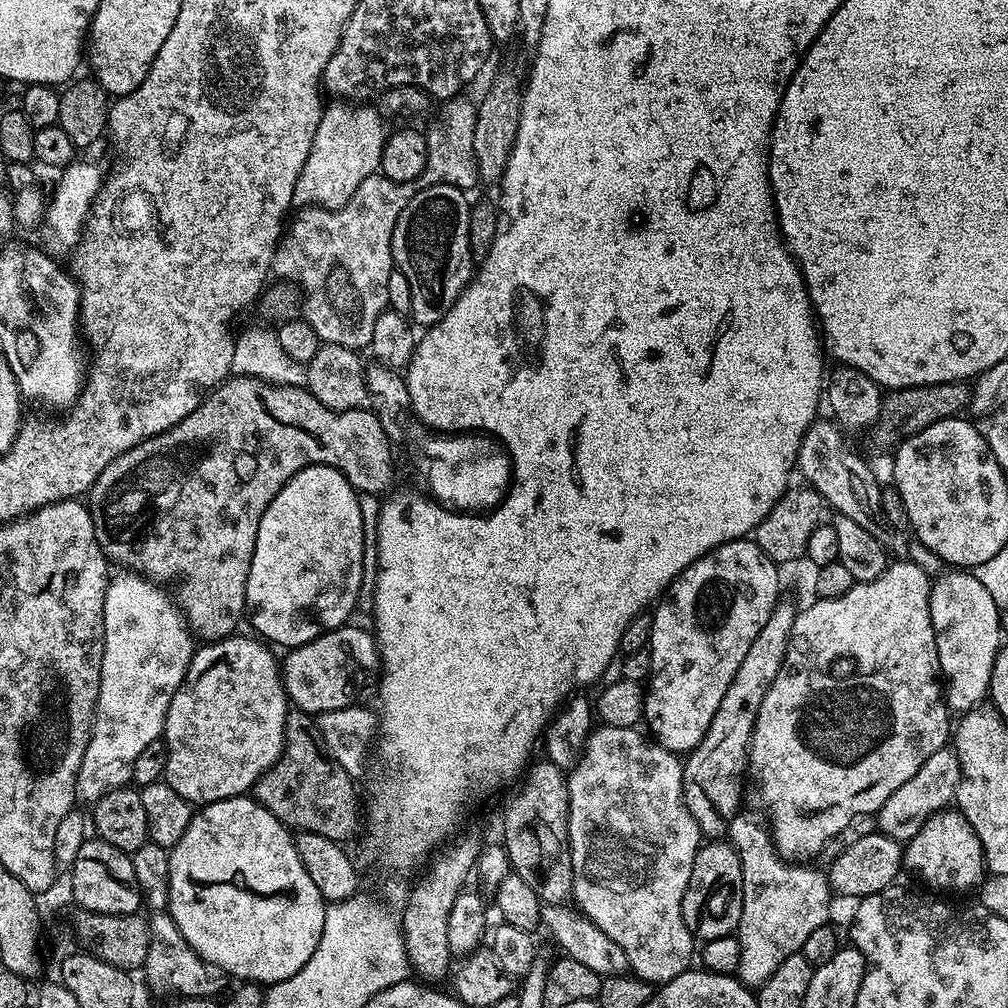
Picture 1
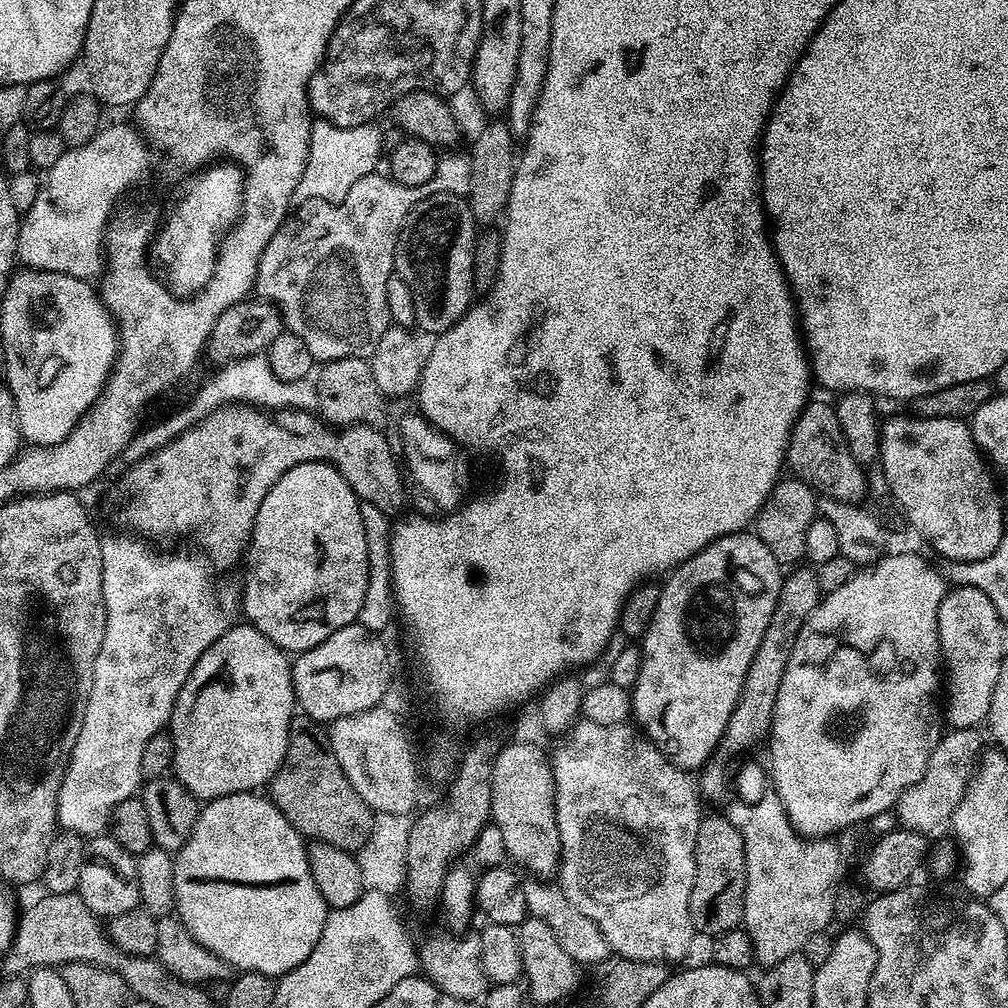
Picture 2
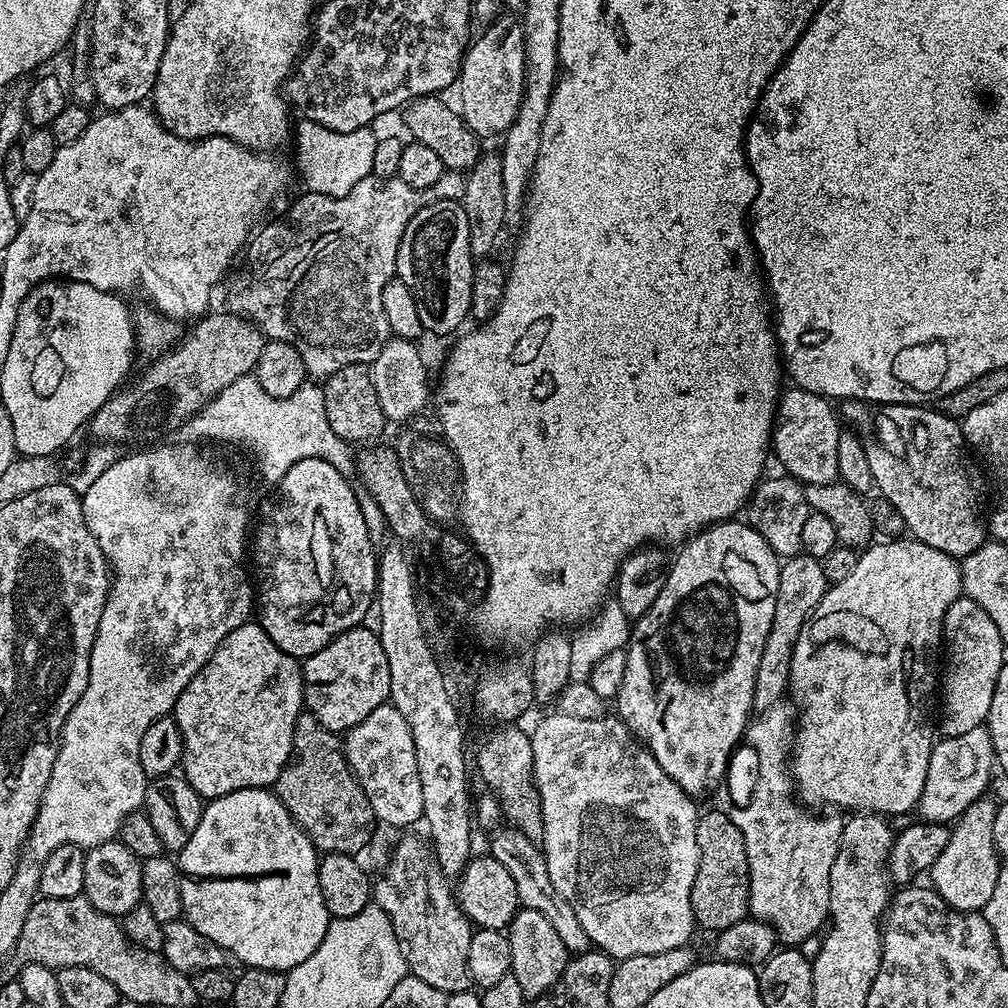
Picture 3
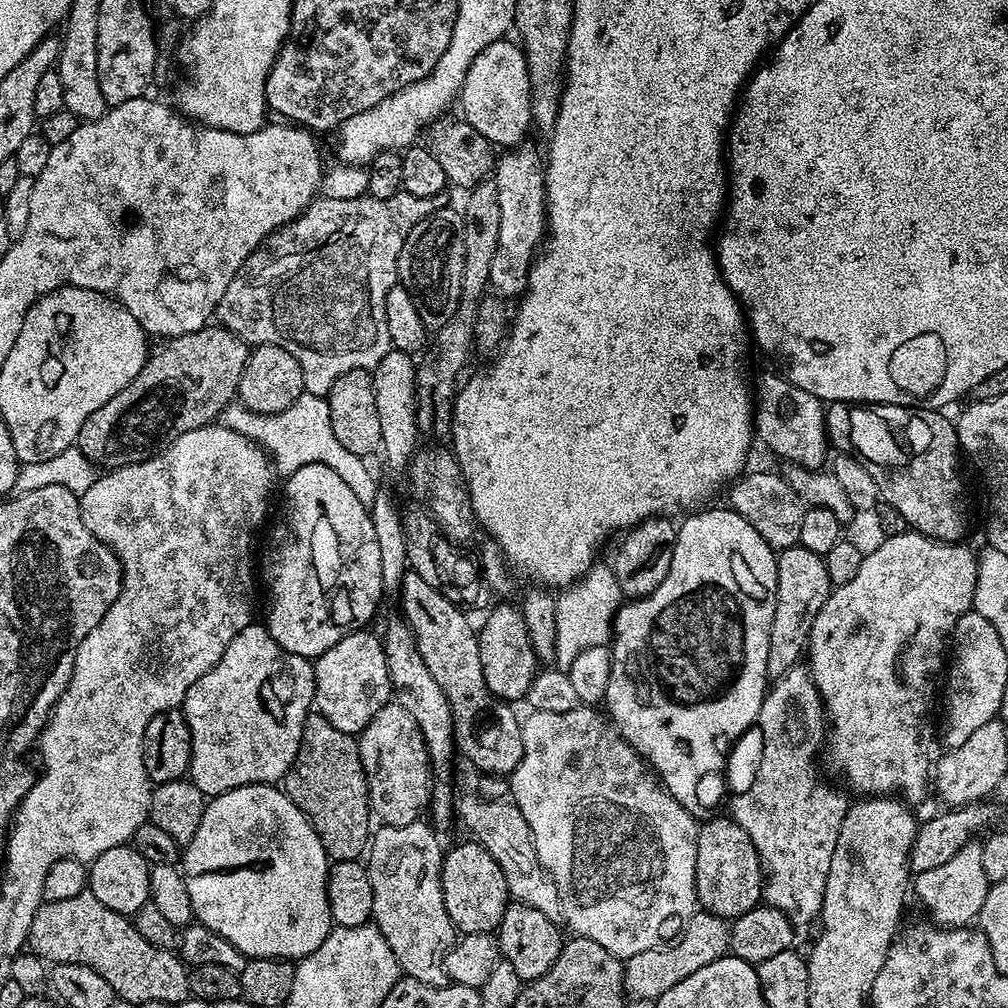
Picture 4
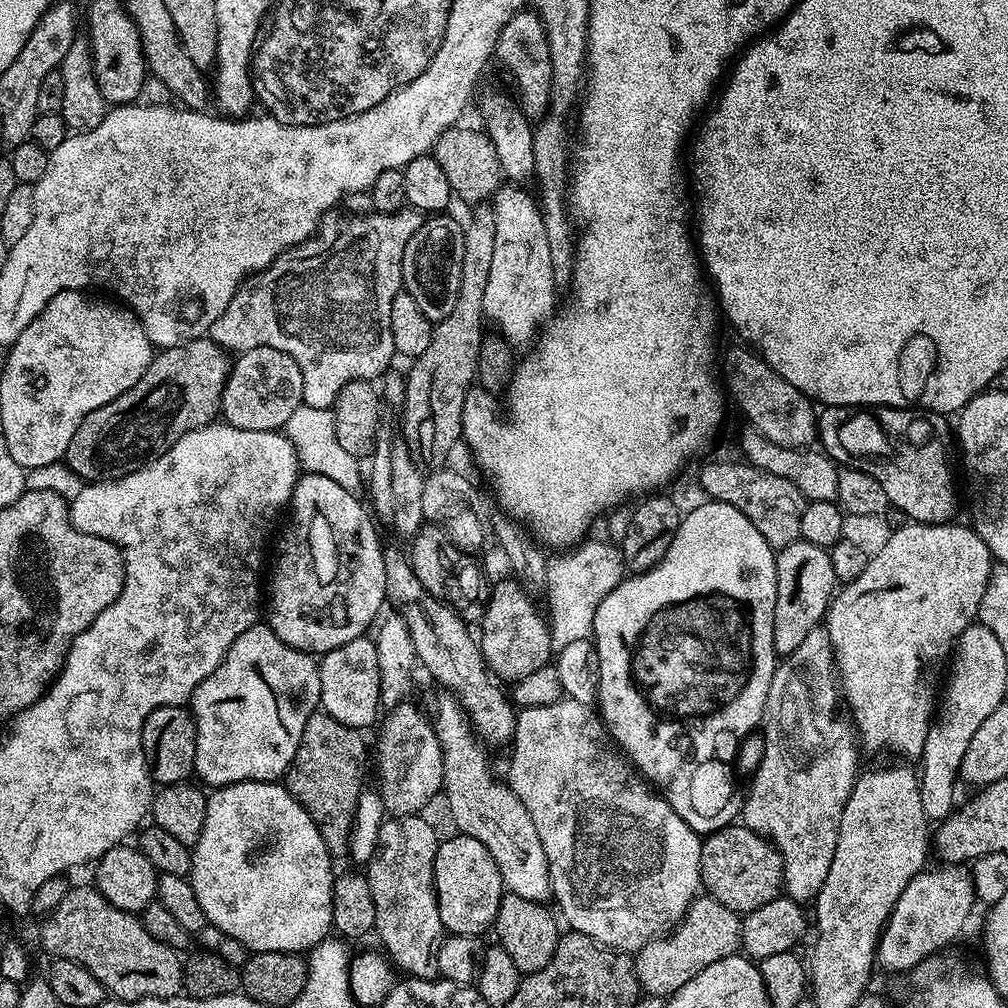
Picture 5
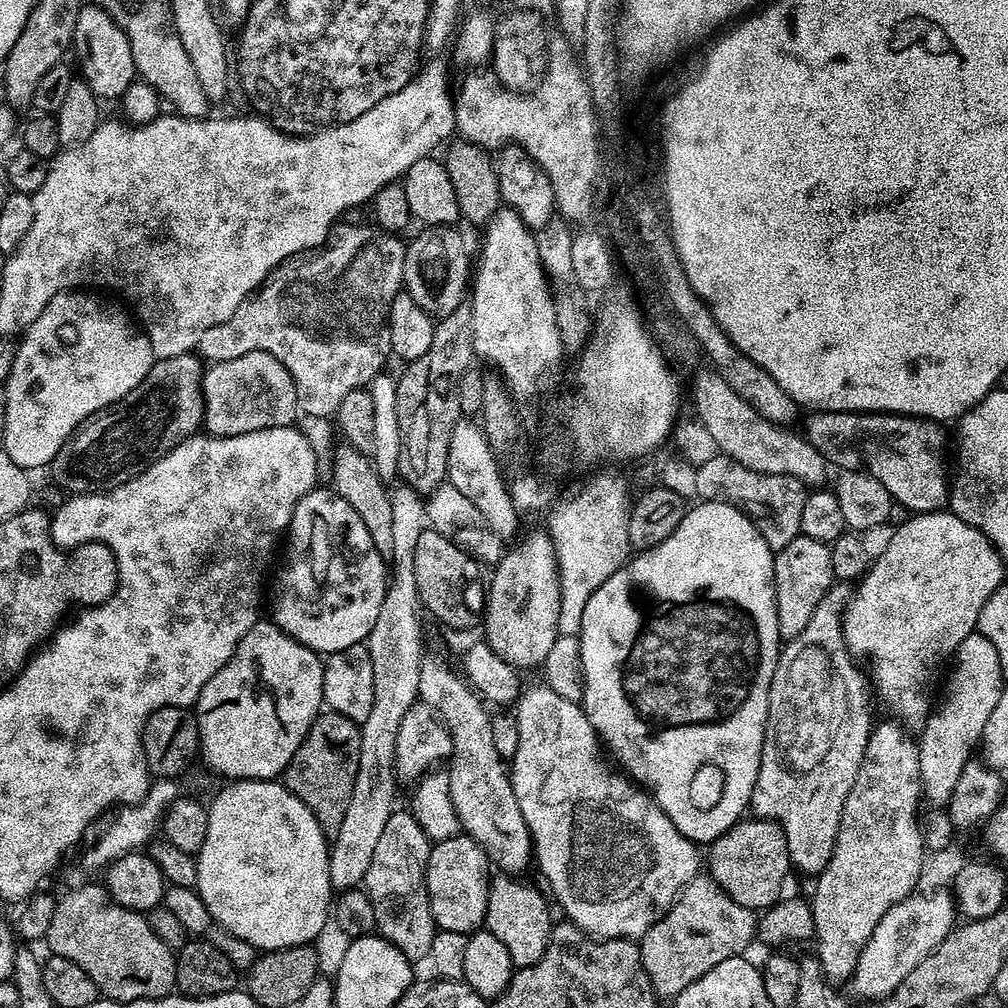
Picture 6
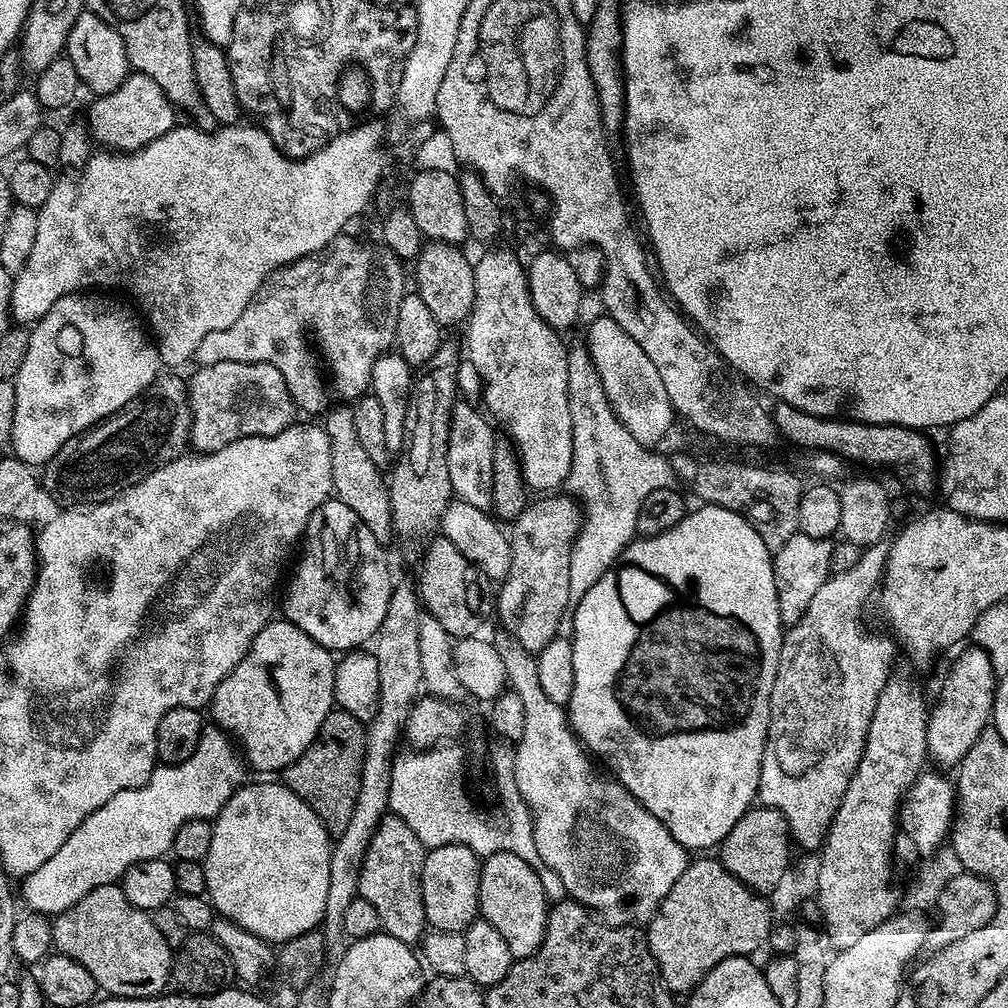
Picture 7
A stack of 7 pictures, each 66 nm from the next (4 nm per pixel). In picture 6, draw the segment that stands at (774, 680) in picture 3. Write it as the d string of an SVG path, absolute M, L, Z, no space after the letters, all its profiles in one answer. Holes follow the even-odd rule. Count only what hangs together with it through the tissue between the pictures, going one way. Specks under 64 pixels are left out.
M801 534L794 538L794 542L790 542L790 546L775 553L772 569L776 579L778 630L781 641L787 642L806 630L810 618L814 618L814 610L832 589L834 577L830 566L830 547Z

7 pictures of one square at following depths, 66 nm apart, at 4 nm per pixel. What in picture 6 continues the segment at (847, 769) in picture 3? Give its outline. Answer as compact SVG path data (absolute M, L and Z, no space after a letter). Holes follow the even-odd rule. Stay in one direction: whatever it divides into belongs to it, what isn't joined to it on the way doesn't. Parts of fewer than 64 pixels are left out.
M951 510L921 512L919 514L909 515L907 518L909 520L905 524L897 523L895 525L895 532L893 538L890 539L889 546L886 550L882 551L880 556L873 559L868 571L860 577L854 591L849 595L848 604L842 613L844 617L842 630L844 631L844 641L848 647L848 651L852 653L853 657L861 658L860 656L865 656L872 663L872 672L870 668L870 684L874 689L875 695L878 697L879 703L881 700L893 712L891 715L904 728L908 730L919 730L928 721L934 707L932 688L928 684L935 682L936 671L943 666L944 659L946 659L946 664L949 657L955 653L956 647L962 642L962 638L966 638L971 632L976 631L978 614L982 610L982 606L986 606L986 598L990 598L990 594L994 594L994 590L998 590L1001 584L1005 583L1006 576L1004 576L1004 568L1006 568L1006 561L1000 557L1000 551L992 545L991 541L986 539L978 530L974 530L974 526L962 522L962 518L955 516Z

